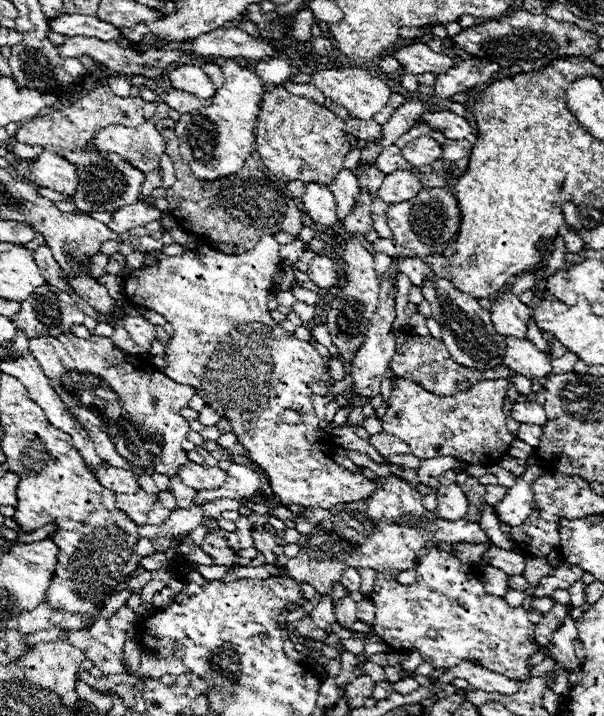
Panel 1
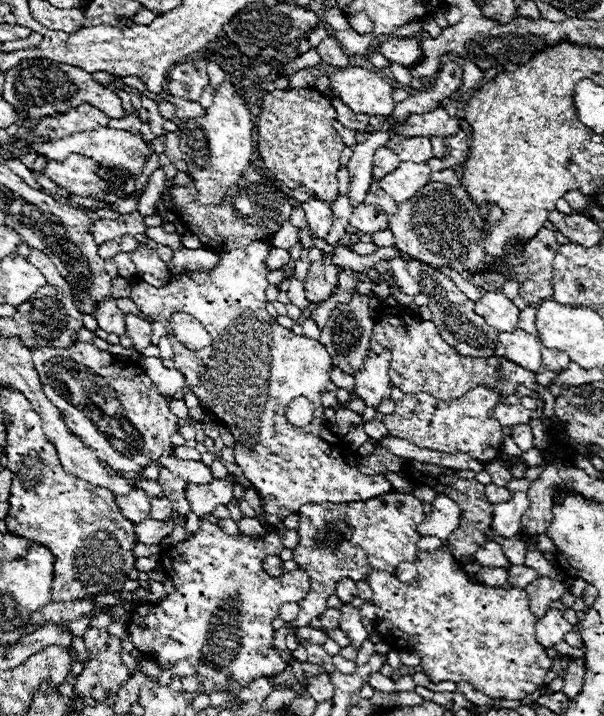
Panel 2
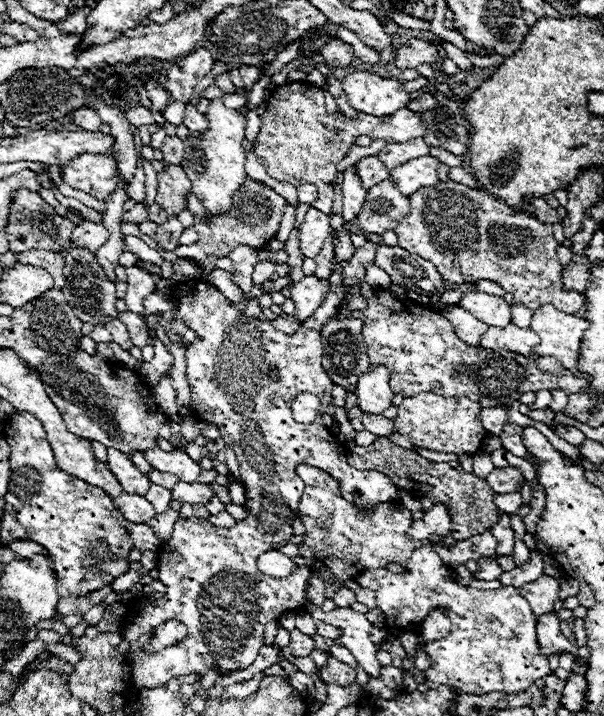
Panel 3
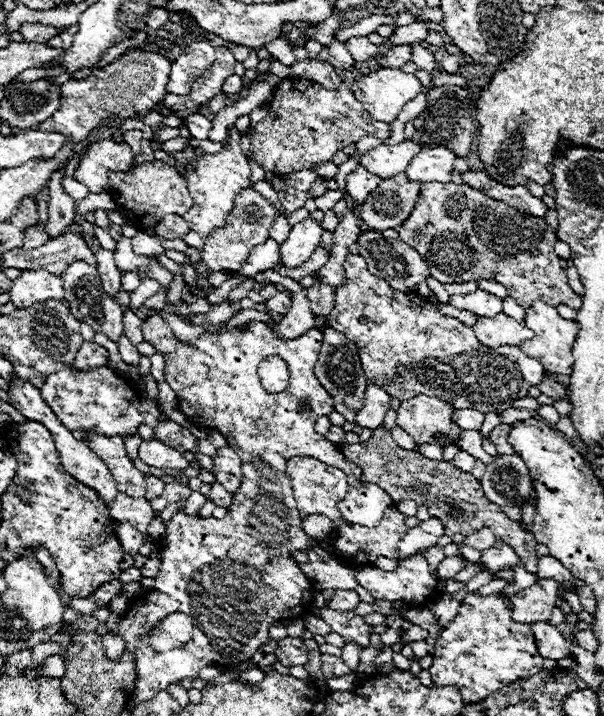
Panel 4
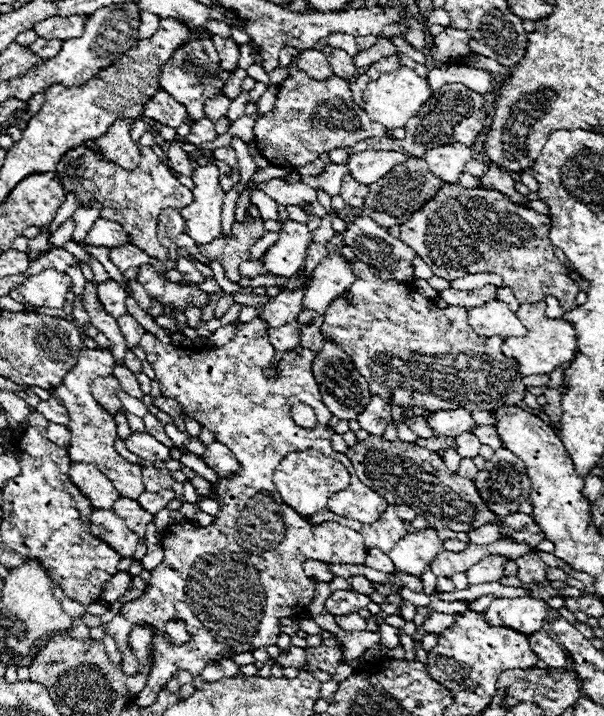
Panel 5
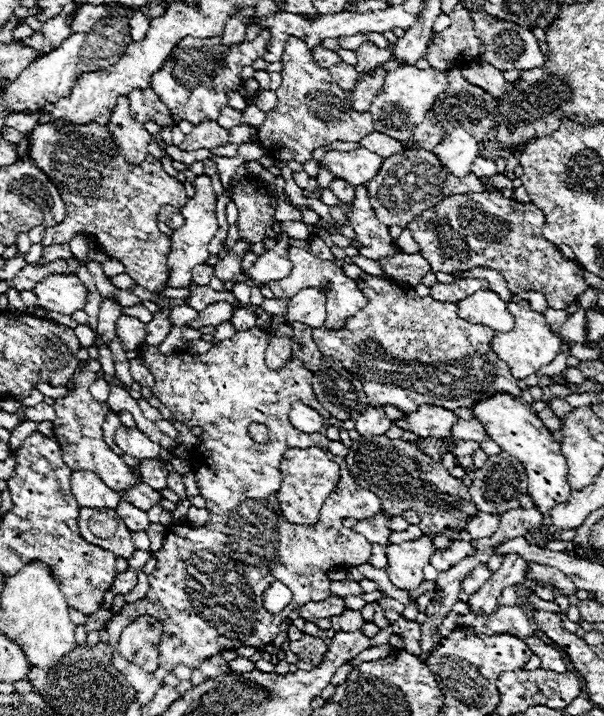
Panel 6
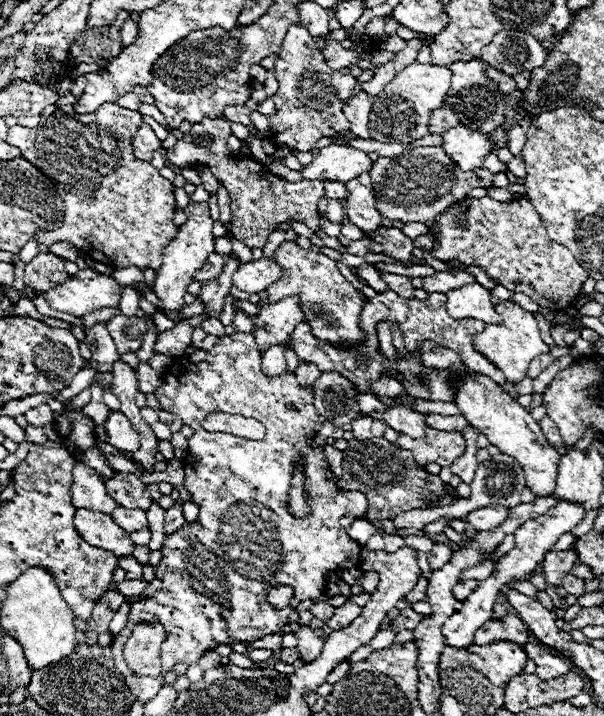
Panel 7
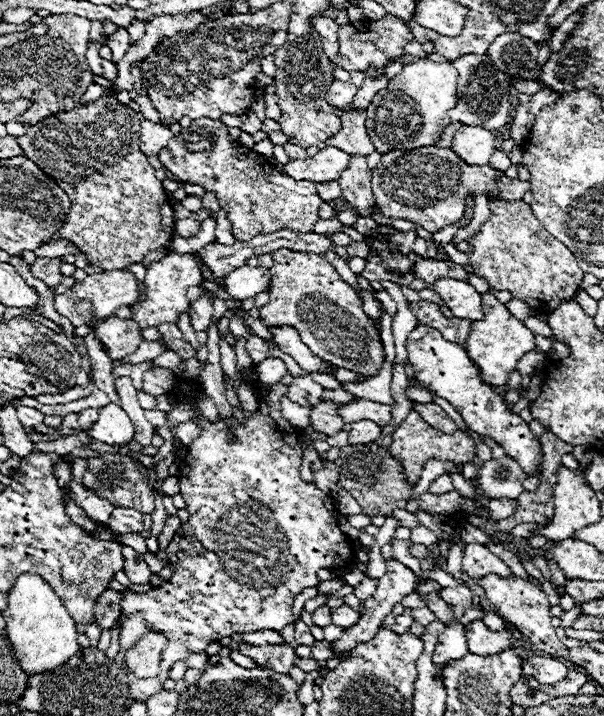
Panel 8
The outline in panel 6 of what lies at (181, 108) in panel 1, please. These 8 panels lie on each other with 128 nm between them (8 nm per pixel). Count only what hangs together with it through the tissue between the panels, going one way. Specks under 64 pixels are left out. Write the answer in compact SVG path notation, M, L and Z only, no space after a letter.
M204 120L194 126L194 130L184 138L184 142L178 148L180 150L200 150L200 148L214 150L228 142L228 138L230 138L228 132L230 130L222 128L218 122Z

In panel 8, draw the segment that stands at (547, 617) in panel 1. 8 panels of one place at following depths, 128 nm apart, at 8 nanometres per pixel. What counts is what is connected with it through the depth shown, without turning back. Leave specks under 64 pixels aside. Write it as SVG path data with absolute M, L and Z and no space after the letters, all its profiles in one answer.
M534 656L534 658L528 658L528 664L532 664L532 668L534 668L532 676L540 684L556 684L556 682L564 680L566 672L568 672L568 668L562 662L558 662L556 658Z

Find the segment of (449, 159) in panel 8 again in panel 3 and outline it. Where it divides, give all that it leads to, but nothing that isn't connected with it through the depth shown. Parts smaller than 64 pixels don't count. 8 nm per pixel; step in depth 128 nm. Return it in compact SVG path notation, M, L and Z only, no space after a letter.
M382 180L380 184L376 184L376 188L368 190L364 208L360 210L360 214L356 216L356 226L362 228L364 232L372 232L372 234L384 234L386 230L394 230L398 226L398 222L410 214L410 198L404 196L398 186L394 184L394 180Z

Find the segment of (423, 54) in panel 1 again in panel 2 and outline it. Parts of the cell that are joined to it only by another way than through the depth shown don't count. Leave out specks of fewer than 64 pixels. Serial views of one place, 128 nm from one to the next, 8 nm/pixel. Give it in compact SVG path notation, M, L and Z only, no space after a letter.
M390 38L376 44L376 50L386 56L392 62L398 62L402 66L414 66L422 60L422 50L418 46L416 38Z

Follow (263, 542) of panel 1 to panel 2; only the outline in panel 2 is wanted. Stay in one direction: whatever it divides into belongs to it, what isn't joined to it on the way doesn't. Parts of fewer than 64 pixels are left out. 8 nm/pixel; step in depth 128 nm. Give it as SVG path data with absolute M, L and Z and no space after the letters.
M244 516L242 520L238 520L238 530L240 530L242 534L256 536L256 538L264 534L264 528L262 528L262 524L260 524L258 520L254 520L254 518L248 518L248 516Z

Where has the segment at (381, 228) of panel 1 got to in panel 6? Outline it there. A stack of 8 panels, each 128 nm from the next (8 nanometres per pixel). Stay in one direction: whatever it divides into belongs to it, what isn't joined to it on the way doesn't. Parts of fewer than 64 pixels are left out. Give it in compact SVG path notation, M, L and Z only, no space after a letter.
M366 276L364 280L358 280L358 286L362 288L368 304L348 320L344 330L334 332L318 328L318 336L314 336L312 328L312 338L322 352L322 358L340 360L342 366L362 382L368 404L390 404L402 412L412 412L420 404L432 404L452 410L458 406L470 408L476 400L492 396L494 392L508 392L512 396L522 394L522 390L518 388L518 380L508 372L508 364L504 364L488 346L494 330L460 318L456 314L456 304L438 302L430 296L420 298L412 288L404 290L396 282L382 280L378 276Z

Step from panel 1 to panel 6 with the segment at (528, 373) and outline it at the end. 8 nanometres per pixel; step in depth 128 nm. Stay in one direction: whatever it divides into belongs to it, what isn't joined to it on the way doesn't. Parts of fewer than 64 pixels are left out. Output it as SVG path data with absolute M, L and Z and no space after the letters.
M478 290L472 296L456 302L458 316L472 320L472 324L486 324L496 332L508 332L514 328L514 316L506 310L506 302L490 290Z

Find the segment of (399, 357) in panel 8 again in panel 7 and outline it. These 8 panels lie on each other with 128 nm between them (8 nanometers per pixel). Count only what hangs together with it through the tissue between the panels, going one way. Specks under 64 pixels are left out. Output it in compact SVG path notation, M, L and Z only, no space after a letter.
M362 264L360 268L358 268L358 272L360 272L360 276L368 282L368 286L372 286L376 292L384 292L384 290L390 290L388 288L388 284L382 280L382 276L370 266L370 264Z

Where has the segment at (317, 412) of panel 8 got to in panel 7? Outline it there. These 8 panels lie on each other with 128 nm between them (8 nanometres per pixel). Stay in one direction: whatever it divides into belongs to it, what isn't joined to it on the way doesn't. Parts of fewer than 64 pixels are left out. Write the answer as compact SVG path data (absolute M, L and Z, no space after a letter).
M324 372L314 388L314 406L320 416L332 422L336 428L348 424L360 416L354 396L358 394L350 386L352 382L336 372Z

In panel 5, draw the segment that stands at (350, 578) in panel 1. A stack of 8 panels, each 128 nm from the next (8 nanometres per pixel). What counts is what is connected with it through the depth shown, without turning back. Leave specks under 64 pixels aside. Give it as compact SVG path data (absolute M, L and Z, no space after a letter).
M338 590L338 592L330 594L330 598L324 602L324 608L332 616L340 616L344 612L358 612L360 608L364 608L368 604L370 604L370 598L364 594L350 592L350 590Z

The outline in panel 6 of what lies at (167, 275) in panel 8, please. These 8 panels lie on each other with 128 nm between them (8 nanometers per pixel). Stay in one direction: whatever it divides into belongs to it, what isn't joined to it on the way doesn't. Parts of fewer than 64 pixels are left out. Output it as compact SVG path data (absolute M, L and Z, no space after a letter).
M206 174L196 176L194 188L196 188L196 194L180 208L180 212L182 212L182 216L184 216L186 222L178 230L174 230L172 236L170 236L172 248L170 248L168 262L166 262L166 266L168 266L168 286L170 288L186 288L186 286L192 284L190 272L192 272L194 266L204 264L210 258L208 244L210 244L212 236L218 230L218 220L216 220L216 212L214 212L216 198L214 198L214 190L212 190L210 178Z

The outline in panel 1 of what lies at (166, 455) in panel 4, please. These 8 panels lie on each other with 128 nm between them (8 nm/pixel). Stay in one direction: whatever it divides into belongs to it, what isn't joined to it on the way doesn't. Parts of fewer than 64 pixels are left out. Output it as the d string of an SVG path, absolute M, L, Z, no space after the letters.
M186 462L178 468L178 478L190 488L204 490L204 488L220 488L220 484L224 484L226 480L226 472L216 466Z

